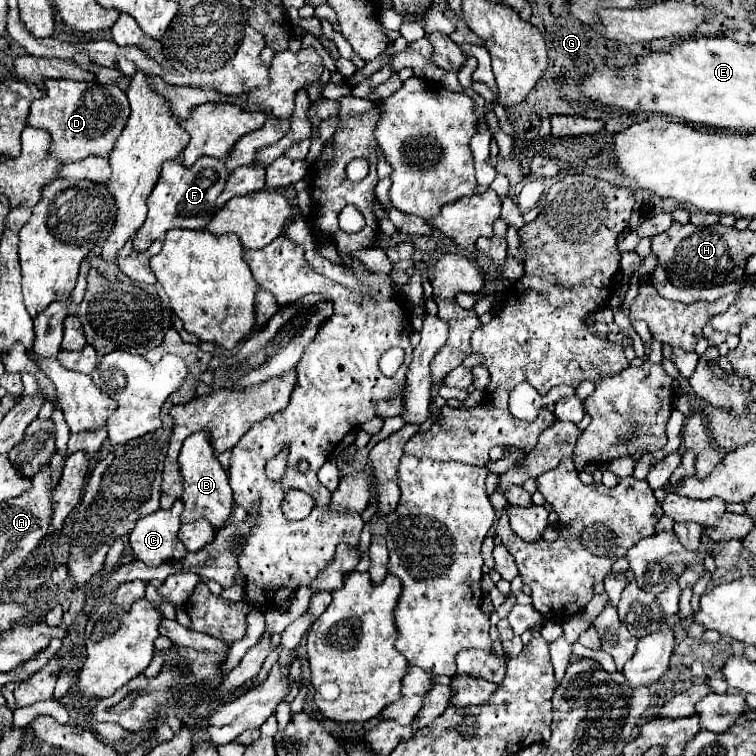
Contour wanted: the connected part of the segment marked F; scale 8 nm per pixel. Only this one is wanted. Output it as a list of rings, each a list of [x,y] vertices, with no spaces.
[[[210,156],[198,158],[198,162],[192,168],[182,166],[180,158],[164,162],[158,184],[154,186],[154,192],[148,198],[148,218],[136,232],[136,238],[132,242],[134,250],[144,252],[154,240],[164,238],[164,234],[172,228],[206,228],[216,214],[216,198],[222,194],[228,176],[230,172],[226,170],[224,160]]]

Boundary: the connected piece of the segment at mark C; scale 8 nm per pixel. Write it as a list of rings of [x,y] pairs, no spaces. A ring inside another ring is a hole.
[[[176,500],[170,510],[156,510],[154,514],[140,518],[128,536],[134,558],[146,566],[160,566],[162,562],[178,560],[186,556],[186,548],[178,540],[182,500]]]

